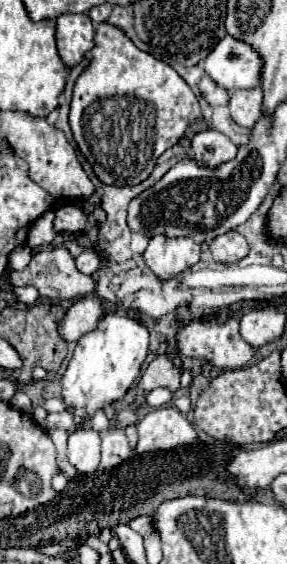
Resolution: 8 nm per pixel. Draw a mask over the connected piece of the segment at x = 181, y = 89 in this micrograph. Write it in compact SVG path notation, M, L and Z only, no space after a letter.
M101 22L97 26L95 46L91 54L93 56L87 68L79 74L73 88L69 124L73 130L75 142L79 150L85 154L87 162L93 166L101 182L115 184L115 186L139 184L151 174L153 166L157 164L157 158L167 148L177 144L185 128L201 116L199 100L189 88L189 84L169 64L139 50L121 28L109 22Z

